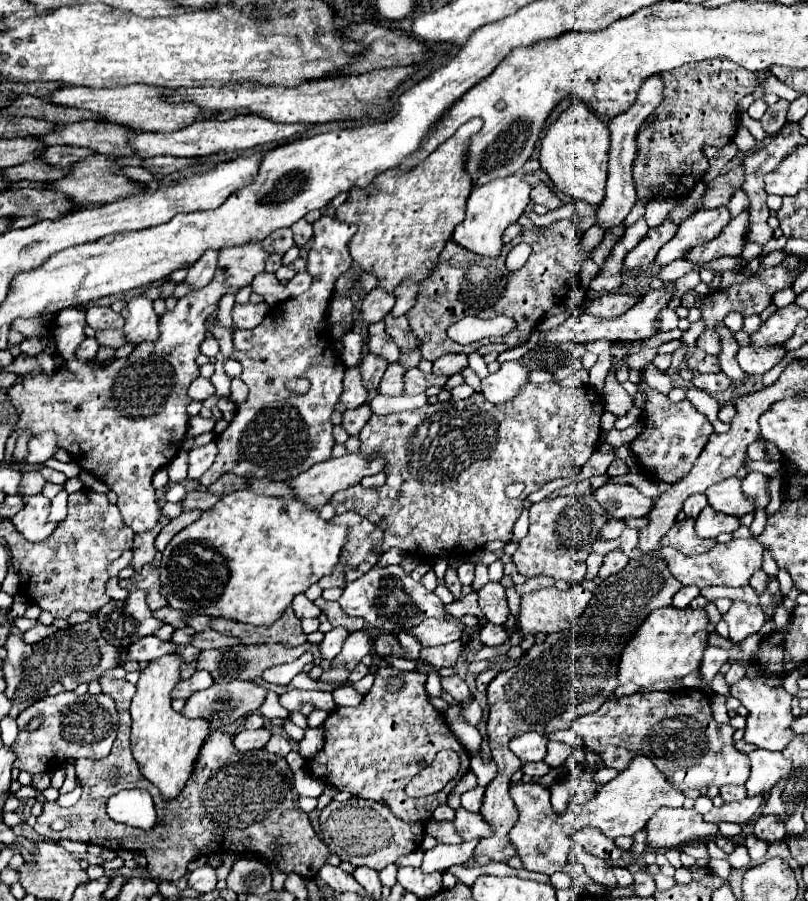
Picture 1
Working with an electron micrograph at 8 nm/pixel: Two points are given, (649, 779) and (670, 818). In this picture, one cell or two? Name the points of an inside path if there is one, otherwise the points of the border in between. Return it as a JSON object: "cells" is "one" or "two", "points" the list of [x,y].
{"cells":"two","points":[[644,829],[644,824],[647,824],[647,821],[661,807],[667,806],[674,808],[683,808]]}

